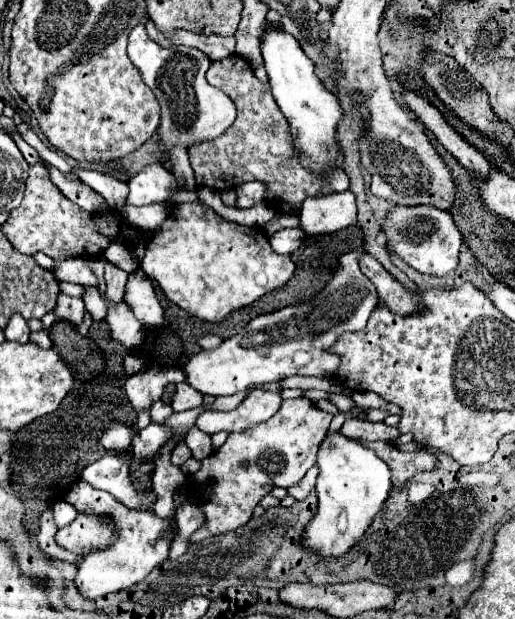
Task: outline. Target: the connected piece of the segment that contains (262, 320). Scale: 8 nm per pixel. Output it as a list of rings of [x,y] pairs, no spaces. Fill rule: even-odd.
[[[359,252],[344,254],[324,288],[304,306],[288,306],[272,314],[260,314],[236,336],[224,340],[216,350],[202,350],[192,356],[184,372],[188,384],[202,394],[228,396],[246,386],[262,386],[288,376],[338,376],[340,358],[328,350],[344,332],[362,330],[372,308],[378,304],[376,286],[360,272]]]

